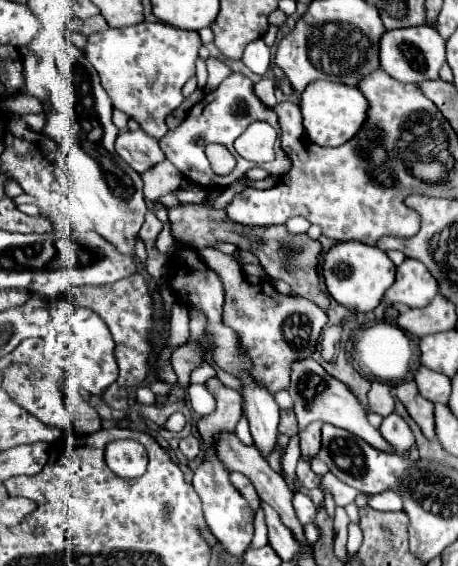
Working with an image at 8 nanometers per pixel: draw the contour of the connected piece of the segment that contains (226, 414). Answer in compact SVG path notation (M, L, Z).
M218 377L208 379L206 389L214 395L218 405L216 405L214 413L200 419L198 429L200 429L200 435L204 439L206 453L212 455L214 435L220 431L234 431L234 427L242 415L242 397L234 389L224 387Z

